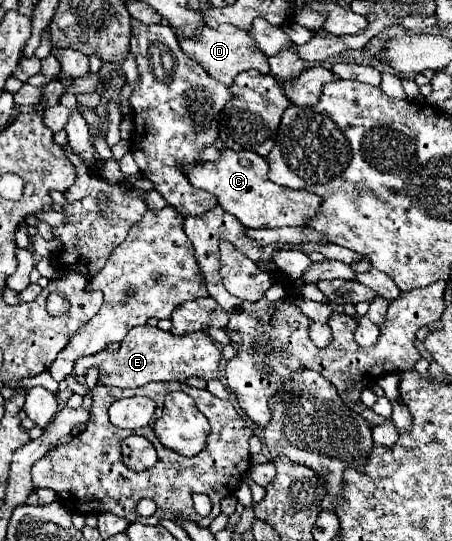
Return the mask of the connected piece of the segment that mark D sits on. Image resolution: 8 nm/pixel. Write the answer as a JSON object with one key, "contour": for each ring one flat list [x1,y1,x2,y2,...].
{"contour":[[221,24,215,30,205,26,199,34,199,40,189,40,181,34,177,34,177,38,179,46,189,58,199,62,207,74,211,74,213,78,217,78,227,86,231,86,235,76,245,70,259,70,261,74,269,74,269,58,259,50,259,46,255,46,255,38,251,38,247,30,239,30,231,24]]}

